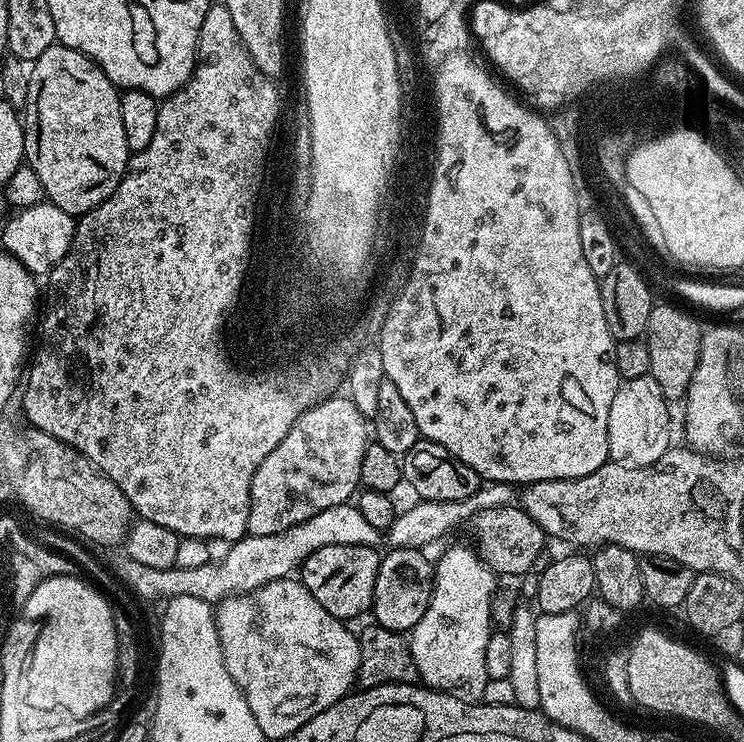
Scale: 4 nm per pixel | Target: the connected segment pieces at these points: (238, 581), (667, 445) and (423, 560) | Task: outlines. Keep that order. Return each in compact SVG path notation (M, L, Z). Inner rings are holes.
M349 502L330 506L330 510L322 510L322 514L314 514L314 518L306 518L306 522L298 522L298 526L290 526L290 530L282 530L278 534L243 536L229 547L232 549L221 560L213 564L196 564L193 568L154 568L124 554L114 567L114 575L133 596L144 602L167 602L179 596L193 596L215 606L228 596L247 596L270 582L289 579L302 567L306 558L310 558L314 550L322 550L322 546L376 548L379 540L382 540L382 533L362 518L362 510L358 510L355 503Z
M652 377L621 381L610 404L607 423L609 461L628 469L642 469L653 465L662 454L668 452L672 446L668 408L669 403Z
M388 548L381 555L370 616L386 630L401 634L411 633L412 628L418 626L422 614L426 614L426 606L430 606L432 597L434 564L424 555L419 548Z

